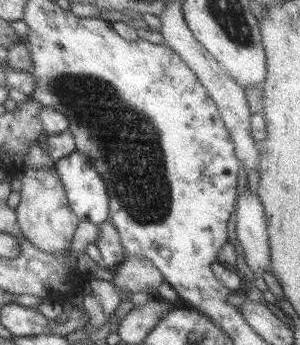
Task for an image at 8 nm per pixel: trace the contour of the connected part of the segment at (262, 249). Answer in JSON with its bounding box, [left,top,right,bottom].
[235,187,270,277]

